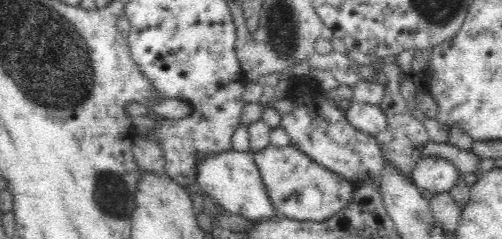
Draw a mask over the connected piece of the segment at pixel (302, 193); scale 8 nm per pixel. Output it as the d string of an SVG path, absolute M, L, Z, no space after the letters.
M268 144L261 150L250 149L250 152L262 176L268 197L275 209L280 210L281 217L321 222L332 217L351 202L354 189L352 181L343 179L340 175L315 163L306 153L291 144L283 147Z

